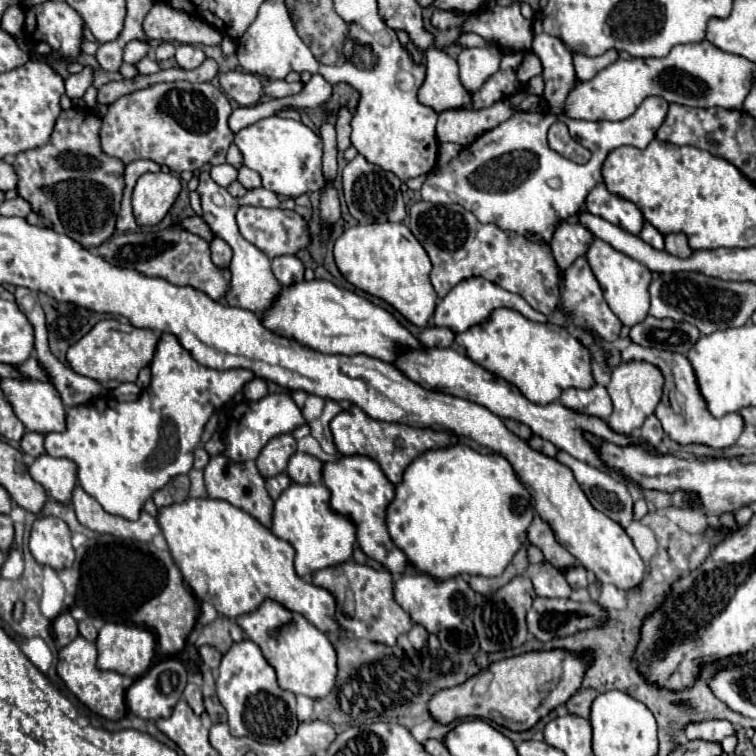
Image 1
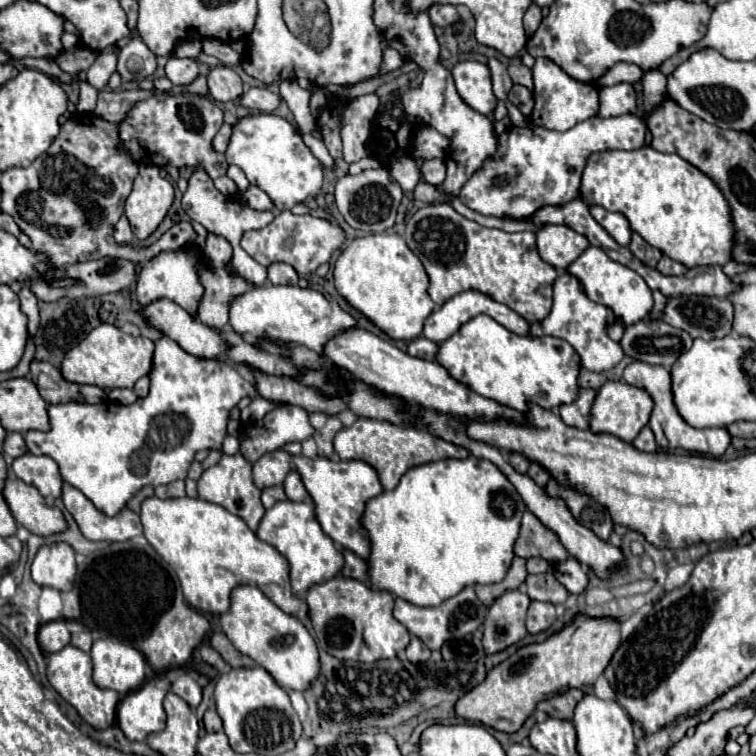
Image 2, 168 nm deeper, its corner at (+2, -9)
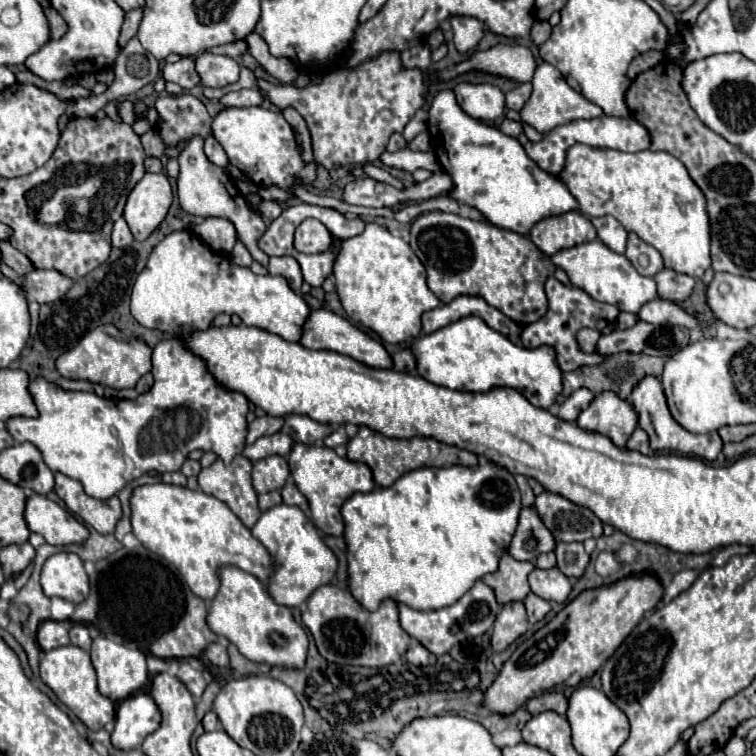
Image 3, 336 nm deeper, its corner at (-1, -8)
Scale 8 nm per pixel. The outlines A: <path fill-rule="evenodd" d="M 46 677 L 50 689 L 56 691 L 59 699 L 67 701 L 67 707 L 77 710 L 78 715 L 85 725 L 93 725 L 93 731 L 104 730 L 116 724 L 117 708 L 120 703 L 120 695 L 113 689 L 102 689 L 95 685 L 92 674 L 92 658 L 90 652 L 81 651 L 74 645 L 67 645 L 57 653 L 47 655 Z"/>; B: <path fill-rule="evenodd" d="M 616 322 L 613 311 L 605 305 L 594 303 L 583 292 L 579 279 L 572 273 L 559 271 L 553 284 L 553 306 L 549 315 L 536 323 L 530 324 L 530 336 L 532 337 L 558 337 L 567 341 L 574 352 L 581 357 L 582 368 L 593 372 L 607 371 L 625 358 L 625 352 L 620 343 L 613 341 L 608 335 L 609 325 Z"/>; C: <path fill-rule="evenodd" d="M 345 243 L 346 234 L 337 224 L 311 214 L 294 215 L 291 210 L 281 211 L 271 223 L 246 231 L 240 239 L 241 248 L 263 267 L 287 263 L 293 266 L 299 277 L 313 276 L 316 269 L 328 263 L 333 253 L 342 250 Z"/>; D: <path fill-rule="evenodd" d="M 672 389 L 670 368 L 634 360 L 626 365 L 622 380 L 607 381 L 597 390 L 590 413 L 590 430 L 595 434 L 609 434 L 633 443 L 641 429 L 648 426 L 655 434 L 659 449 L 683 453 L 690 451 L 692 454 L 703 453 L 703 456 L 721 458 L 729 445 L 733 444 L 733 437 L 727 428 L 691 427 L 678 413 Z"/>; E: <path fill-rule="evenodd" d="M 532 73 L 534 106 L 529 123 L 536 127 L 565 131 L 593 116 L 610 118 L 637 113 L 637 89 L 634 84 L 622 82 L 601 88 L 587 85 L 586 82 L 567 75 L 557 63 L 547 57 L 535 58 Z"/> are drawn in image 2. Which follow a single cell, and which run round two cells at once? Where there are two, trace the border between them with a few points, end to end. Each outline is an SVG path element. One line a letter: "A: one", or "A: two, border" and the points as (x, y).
A: one
B: one
C: one
D: two, border (622, 380), (642, 387), (652, 398), (653, 406), (648, 425)
E: two, border (598, 88), (598, 110), (595, 113), (596, 115)

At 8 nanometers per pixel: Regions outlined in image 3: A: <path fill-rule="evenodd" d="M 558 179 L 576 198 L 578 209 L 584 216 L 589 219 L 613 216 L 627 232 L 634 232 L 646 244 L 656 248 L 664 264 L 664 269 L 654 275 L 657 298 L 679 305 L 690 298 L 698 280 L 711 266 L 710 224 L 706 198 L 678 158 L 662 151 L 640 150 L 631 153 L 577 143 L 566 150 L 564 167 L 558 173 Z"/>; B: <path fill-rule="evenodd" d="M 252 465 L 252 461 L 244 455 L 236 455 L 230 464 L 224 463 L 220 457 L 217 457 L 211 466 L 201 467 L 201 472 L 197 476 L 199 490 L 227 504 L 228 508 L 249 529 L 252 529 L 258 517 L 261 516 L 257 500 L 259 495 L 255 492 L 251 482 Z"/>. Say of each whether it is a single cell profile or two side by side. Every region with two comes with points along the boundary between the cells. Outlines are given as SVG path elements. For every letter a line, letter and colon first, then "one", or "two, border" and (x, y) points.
A: two, border (664, 267), (690, 275), (697, 280)
B: one

